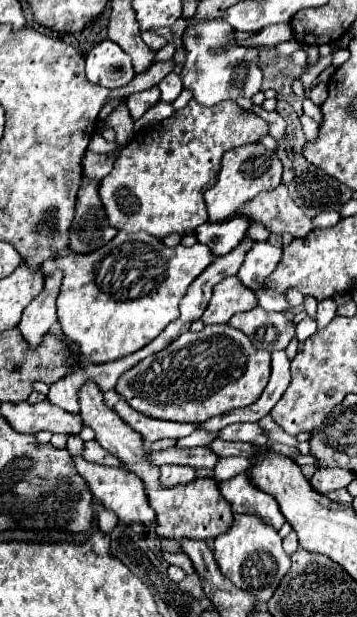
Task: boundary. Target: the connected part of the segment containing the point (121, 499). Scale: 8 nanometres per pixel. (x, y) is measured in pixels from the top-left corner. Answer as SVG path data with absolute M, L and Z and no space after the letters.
M81 456L73 457L73 465L75 469L79 471L79 475L83 479L87 479L95 499L115 511L115 515L121 519L121 523L151 523L155 521L155 511L151 509L149 505L149 499L147 499L147 493L145 493L145 485L141 481L141 477L137 477L133 471L125 469L125 467L105 467L105 465L99 465L99 463L91 463L91 461L85 461Z

